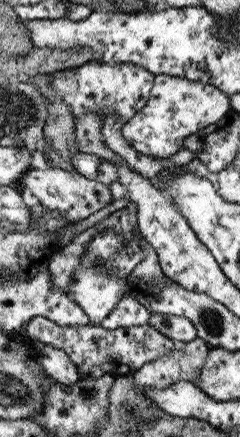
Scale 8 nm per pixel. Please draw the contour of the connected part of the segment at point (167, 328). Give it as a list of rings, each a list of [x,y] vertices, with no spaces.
[[[150,311],[146,324],[177,342],[187,343],[197,337],[196,327],[191,323],[191,320],[184,318],[184,316]]]

